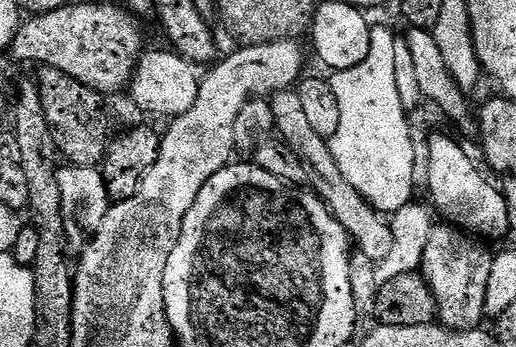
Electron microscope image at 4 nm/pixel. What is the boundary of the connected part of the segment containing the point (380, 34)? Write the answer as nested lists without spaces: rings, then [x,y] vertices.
[[[371,27],[371,50],[367,50],[367,58],[363,58],[359,66],[351,66],[351,70],[334,72],[328,77],[339,102],[339,130],[335,130],[329,141],[335,166],[339,166],[343,178],[363,194],[372,208],[382,214],[397,212],[391,216],[391,254],[376,265],[378,281],[381,282],[420,269],[423,250],[427,250],[429,232],[435,223],[434,213],[428,207],[409,204],[413,196],[413,179],[417,176],[417,148],[409,129],[410,117],[403,102],[399,102],[399,89],[395,83],[397,39],[389,28]]]

